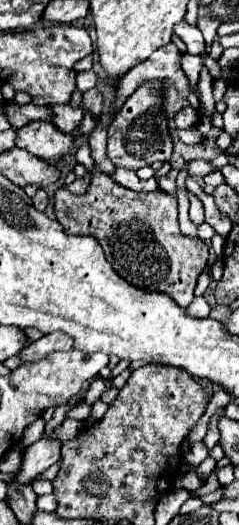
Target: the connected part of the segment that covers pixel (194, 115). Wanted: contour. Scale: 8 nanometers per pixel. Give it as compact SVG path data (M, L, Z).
M188 106L176 114L176 126L178 128L192 128L198 124L198 120L200 120L200 114L192 106Z

